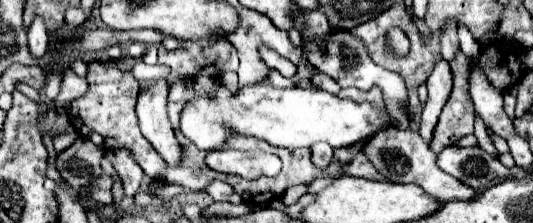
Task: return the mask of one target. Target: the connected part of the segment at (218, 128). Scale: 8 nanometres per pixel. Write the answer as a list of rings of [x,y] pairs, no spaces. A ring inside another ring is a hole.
[[[220,84],[214,96],[198,96],[186,102],[180,116],[182,134],[206,152],[220,150],[234,134],[260,138],[276,148],[310,148],[316,142],[328,142],[332,148],[344,148],[366,136],[374,136],[382,128],[384,120],[368,102],[356,104],[322,90],[274,88],[270,84],[240,88],[236,94]]]

